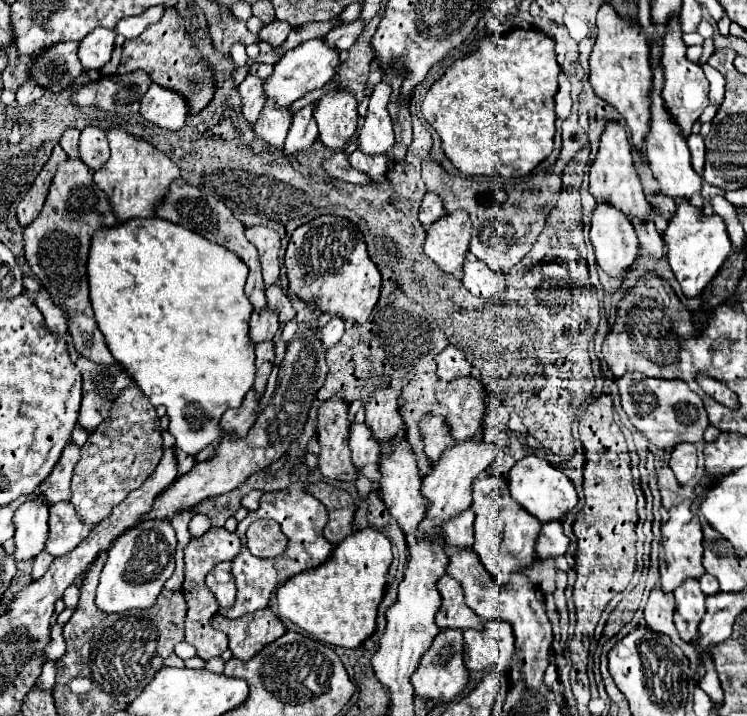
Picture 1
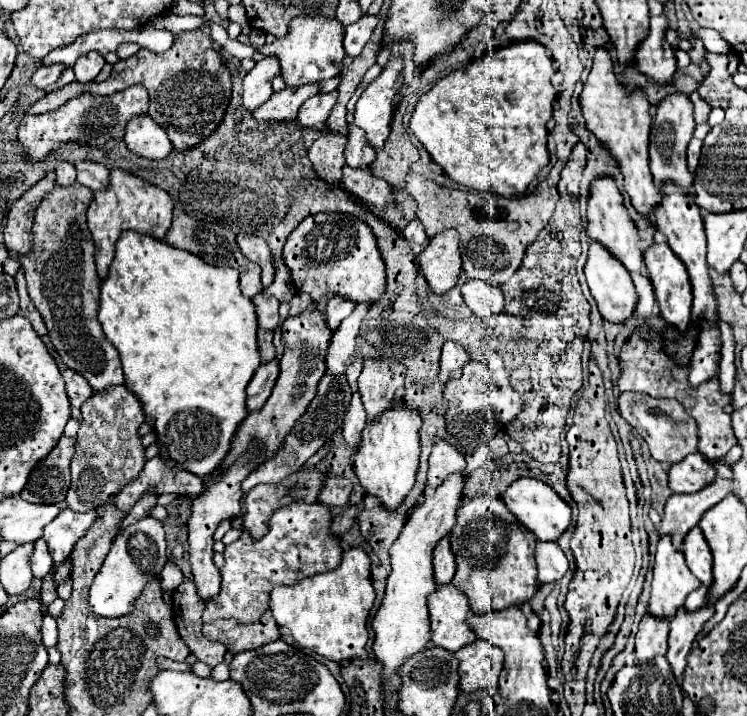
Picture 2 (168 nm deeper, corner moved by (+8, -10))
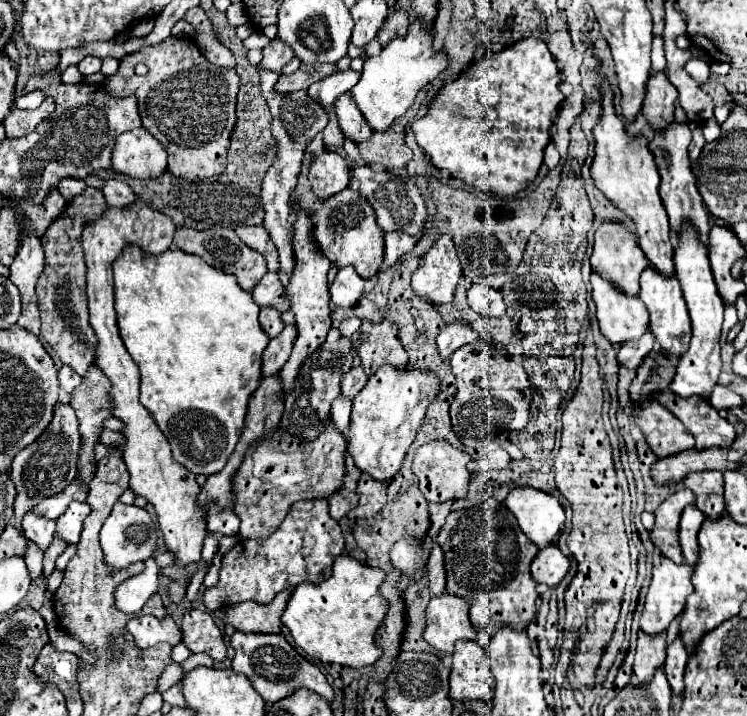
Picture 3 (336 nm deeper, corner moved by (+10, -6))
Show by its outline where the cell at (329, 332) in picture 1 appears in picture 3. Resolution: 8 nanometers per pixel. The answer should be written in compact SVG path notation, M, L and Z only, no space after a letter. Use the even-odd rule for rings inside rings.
M340 268L336 280L330 284L330 302L334 308L352 308L362 296L364 280L354 272L354 268Z

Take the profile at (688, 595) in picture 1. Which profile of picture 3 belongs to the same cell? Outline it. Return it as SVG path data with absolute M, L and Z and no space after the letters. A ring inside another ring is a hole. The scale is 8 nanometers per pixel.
M678 636L670 646L668 646L668 656L666 656L666 664L664 664L664 672L668 676L668 682L672 686L672 692L678 694L684 690L684 682L682 682L682 676L684 676L684 668L686 668L686 662L688 662L688 650L684 646L684 640L682 636Z

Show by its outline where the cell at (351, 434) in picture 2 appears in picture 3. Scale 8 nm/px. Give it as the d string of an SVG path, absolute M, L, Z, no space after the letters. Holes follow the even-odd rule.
M362 366L358 368L352 368L348 374L344 374L344 380L342 380L342 396L352 400L356 396L356 392L360 392L360 388L364 388L368 376L364 374Z

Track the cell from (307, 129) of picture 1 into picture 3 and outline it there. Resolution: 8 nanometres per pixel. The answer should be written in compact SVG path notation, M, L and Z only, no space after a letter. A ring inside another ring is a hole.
M346 70L346 72L336 72L316 84L312 84L308 88L308 96L312 96L312 100L320 102L320 106L330 106L334 104L336 96L344 94L346 90L354 88L356 82L360 80L360 74L354 72L354 70Z

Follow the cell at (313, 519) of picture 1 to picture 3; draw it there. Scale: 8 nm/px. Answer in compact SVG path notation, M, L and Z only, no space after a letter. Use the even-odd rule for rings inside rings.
M326 500L296 502L276 532L264 540L238 540L222 558L218 584L202 592L204 606L210 612L238 602L268 604L278 592L294 588L300 582L322 582L332 574L332 562L344 552L344 536L336 520L328 514Z

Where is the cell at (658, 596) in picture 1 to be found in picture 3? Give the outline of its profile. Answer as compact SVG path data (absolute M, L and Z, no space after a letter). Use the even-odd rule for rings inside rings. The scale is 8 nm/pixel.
M644 630L638 632L636 656L634 656L634 674L638 682L646 684L652 680L654 670L662 666L666 659L666 632L660 636L648 636Z

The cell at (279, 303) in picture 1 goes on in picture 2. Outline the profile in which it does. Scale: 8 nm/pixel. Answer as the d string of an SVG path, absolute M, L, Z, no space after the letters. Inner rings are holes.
M278 258L276 262L276 278L274 278L274 282L268 286L268 288L264 288L270 296L274 296L274 298L278 298L280 302L288 302L292 296L294 296L294 284L292 284L292 280L290 280L290 270L288 270L288 266L284 264L284 260L282 258Z

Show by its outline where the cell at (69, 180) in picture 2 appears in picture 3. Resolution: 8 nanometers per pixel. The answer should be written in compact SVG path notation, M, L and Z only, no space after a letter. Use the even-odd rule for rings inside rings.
M62 178L60 184L58 184L58 190L60 190L60 194L62 194L66 200L72 200L72 198L78 196L84 188L86 188L86 180L76 180L76 178Z

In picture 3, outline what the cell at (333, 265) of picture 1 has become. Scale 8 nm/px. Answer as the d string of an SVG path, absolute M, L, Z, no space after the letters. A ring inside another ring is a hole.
M346 188L336 196L322 202L322 208L312 212L312 220L316 220L316 244L320 244L320 252L330 256L330 262L338 268L346 268L352 264L364 280L378 274L378 268L384 260L384 232L376 224L376 214L366 204L364 196Z

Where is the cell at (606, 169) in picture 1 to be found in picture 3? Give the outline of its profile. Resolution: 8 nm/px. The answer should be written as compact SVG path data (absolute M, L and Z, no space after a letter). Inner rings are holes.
M604 220L598 226L594 234L594 252L590 262L592 262L592 268L596 268L602 276L606 276L606 280L610 280L612 284L616 284L620 290L628 294L638 294L640 274L650 264L646 262L644 252L636 244L636 236L618 220Z

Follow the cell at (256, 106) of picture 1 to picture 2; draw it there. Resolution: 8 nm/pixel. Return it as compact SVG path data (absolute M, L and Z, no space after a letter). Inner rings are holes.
M262 58L256 62L256 66L246 74L244 78L244 106L246 110L258 108L258 104L264 104L272 96L272 78L280 76L280 62L272 58Z

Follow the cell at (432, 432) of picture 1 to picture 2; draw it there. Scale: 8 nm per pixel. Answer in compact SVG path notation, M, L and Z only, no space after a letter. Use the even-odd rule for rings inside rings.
M436 438L432 446L432 454L430 454L430 468L428 468L426 484L434 490L446 480L446 476L464 472L464 468L466 468L464 454L458 452L454 446L450 446L446 440Z

